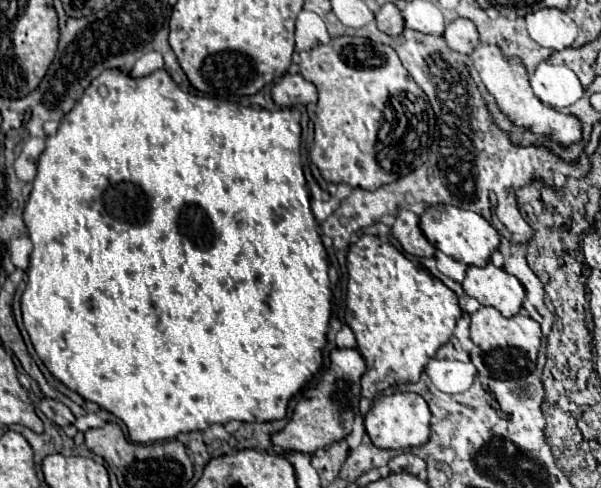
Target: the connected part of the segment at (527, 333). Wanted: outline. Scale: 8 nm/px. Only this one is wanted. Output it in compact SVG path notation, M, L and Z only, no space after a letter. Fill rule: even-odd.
M480 307L470 315L470 319L470 339L476 347L480 347L472 351L472 363L476 365L478 373L496 379L514 379L524 377L536 369L536 355L542 339L538 321L520 313L508 319L494 307Z

